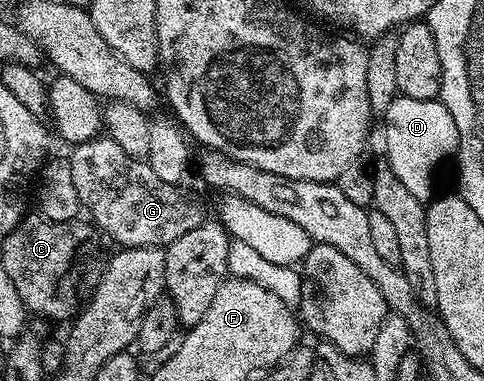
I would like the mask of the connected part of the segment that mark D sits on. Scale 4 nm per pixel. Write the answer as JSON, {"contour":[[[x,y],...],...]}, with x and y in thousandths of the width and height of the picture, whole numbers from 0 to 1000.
{"contour":[[[820,249],[814,268],[789,299],[789,315],[793,315],[793,373],[802,404],[798,425],[822,451],[839,446],[841,459],[837,457],[837,465],[841,470],[872,467],[870,517],[880,525],[890,522],[897,509],[893,483],[905,436],[921,415],[932,417],[948,391],[950,365],[946,362],[946,336],[938,323],[936,302],[921,289],[915,265],[907,260],[880,262]]]}

